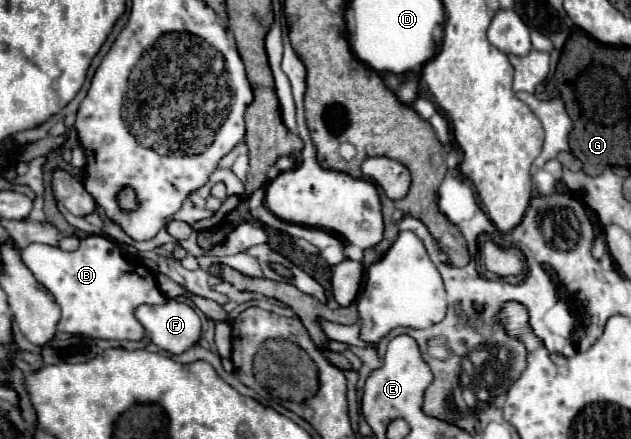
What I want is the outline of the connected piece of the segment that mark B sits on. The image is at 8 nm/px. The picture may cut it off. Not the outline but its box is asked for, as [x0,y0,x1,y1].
[21,235,167,341]

